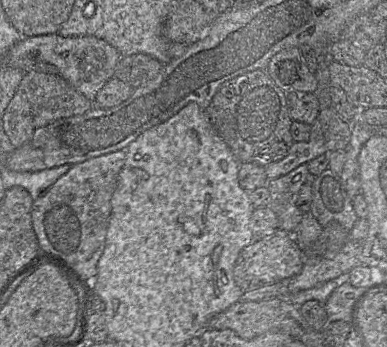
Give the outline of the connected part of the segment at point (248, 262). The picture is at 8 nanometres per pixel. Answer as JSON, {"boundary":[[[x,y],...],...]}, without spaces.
{"boundary":[[[276,230],[268,237],[254,239],[241,250],[234,266],[233,277],[236,285],[246,292],[282,280],[289,280],[301,271],[303,264],[304,252],[292,233]]]}

